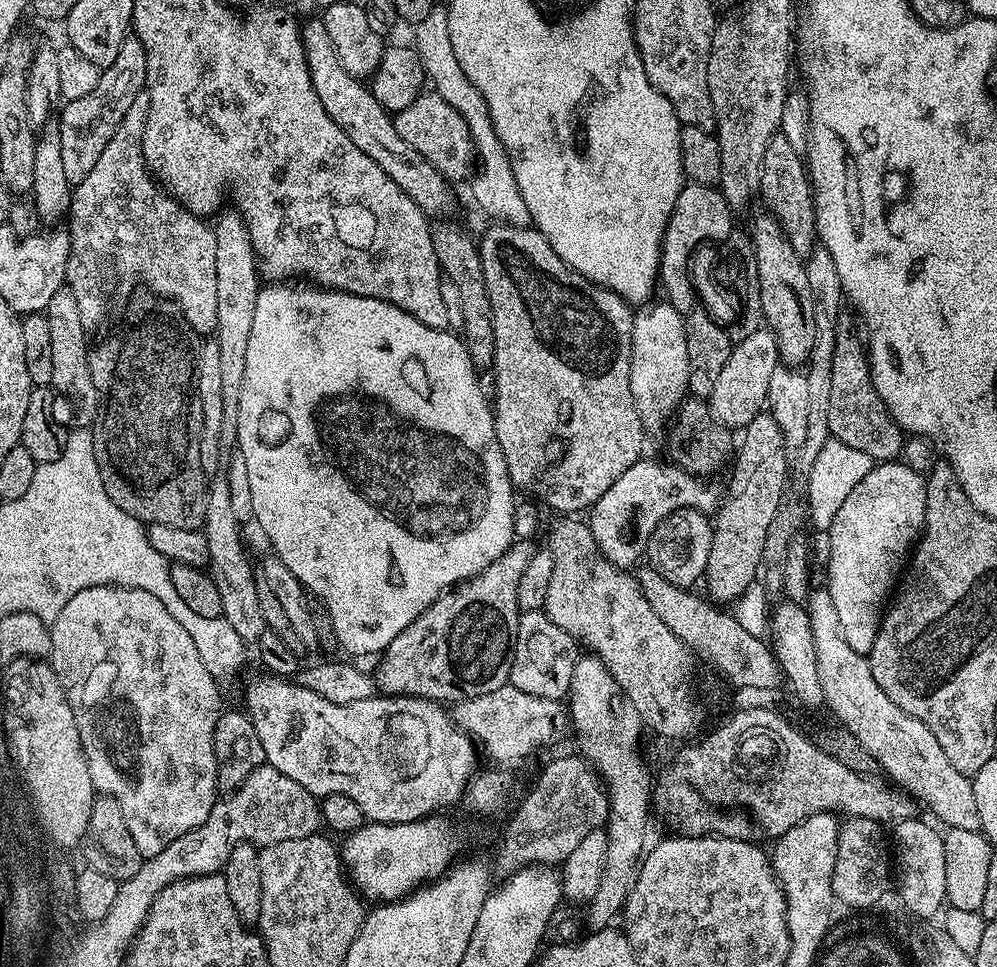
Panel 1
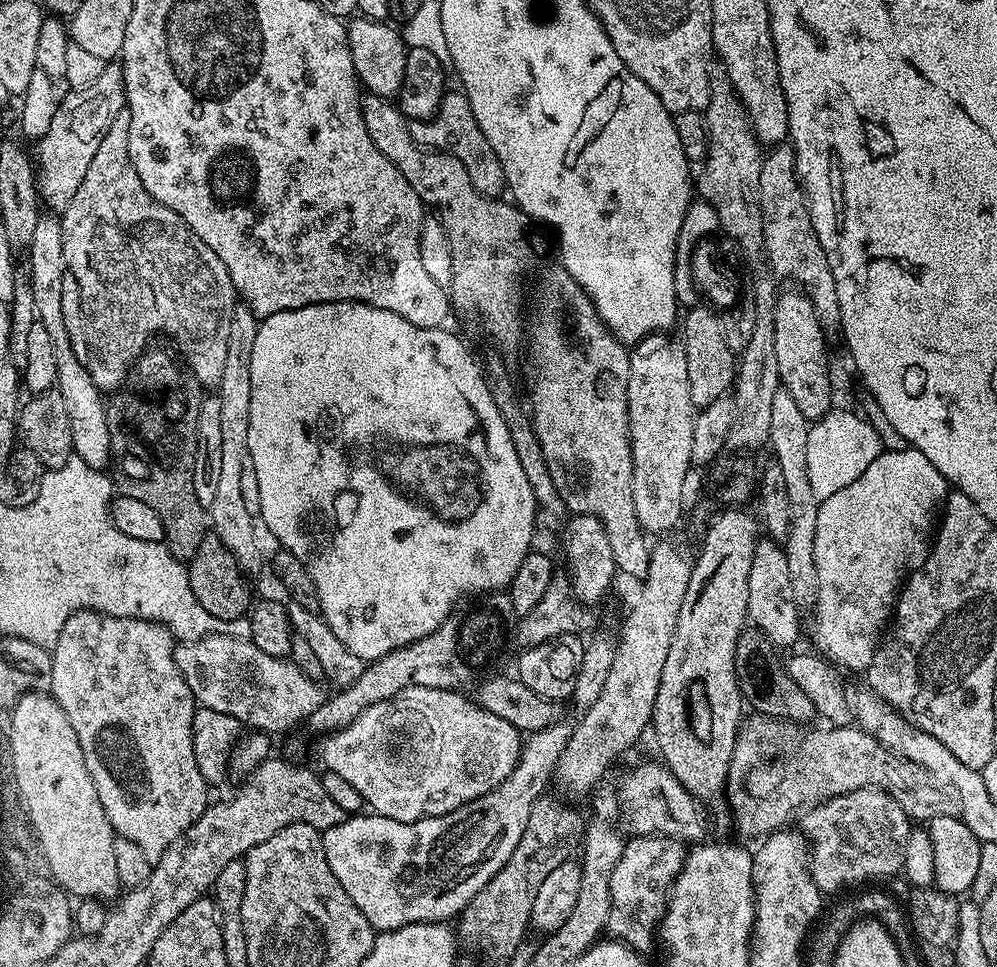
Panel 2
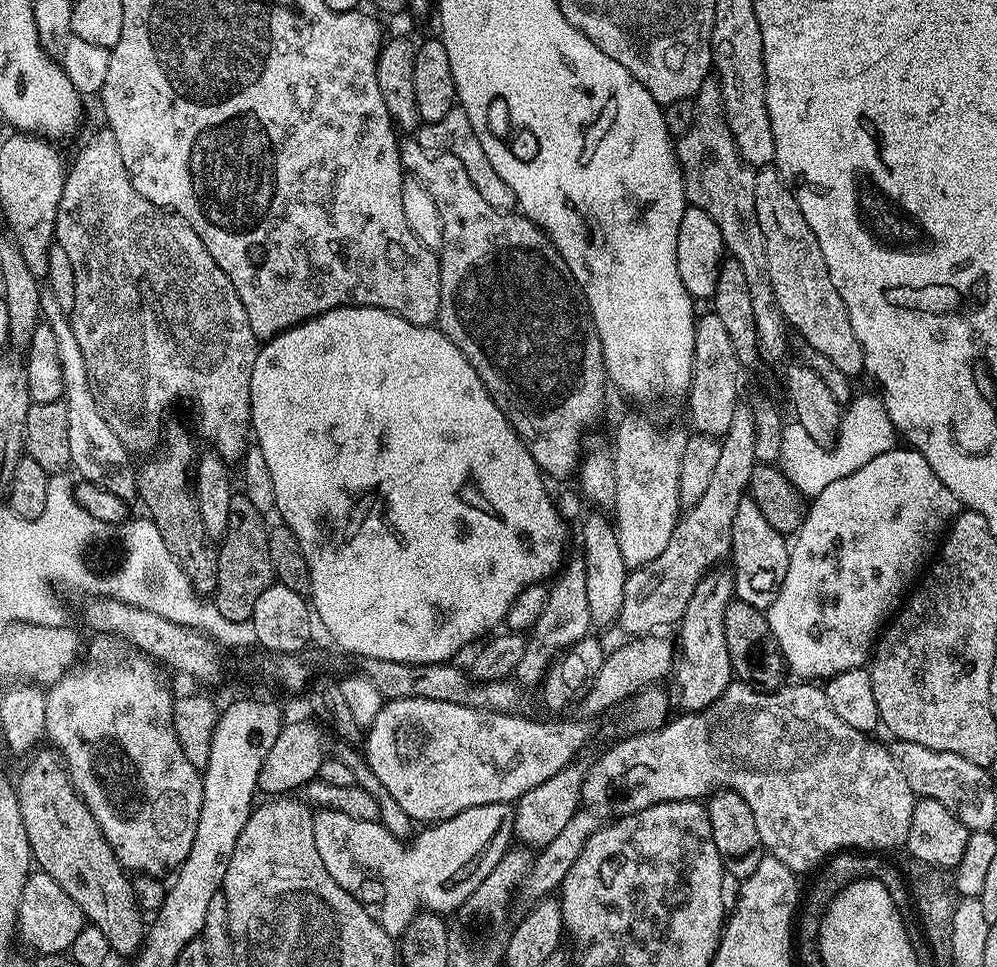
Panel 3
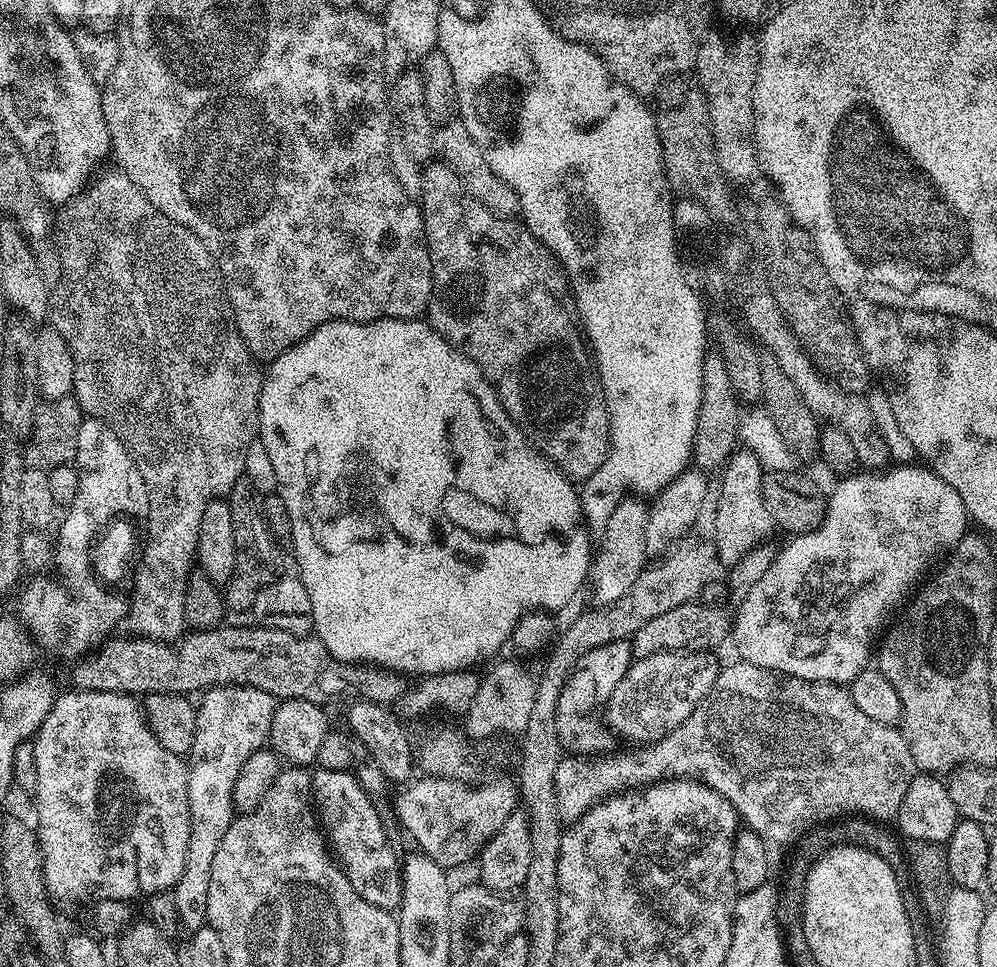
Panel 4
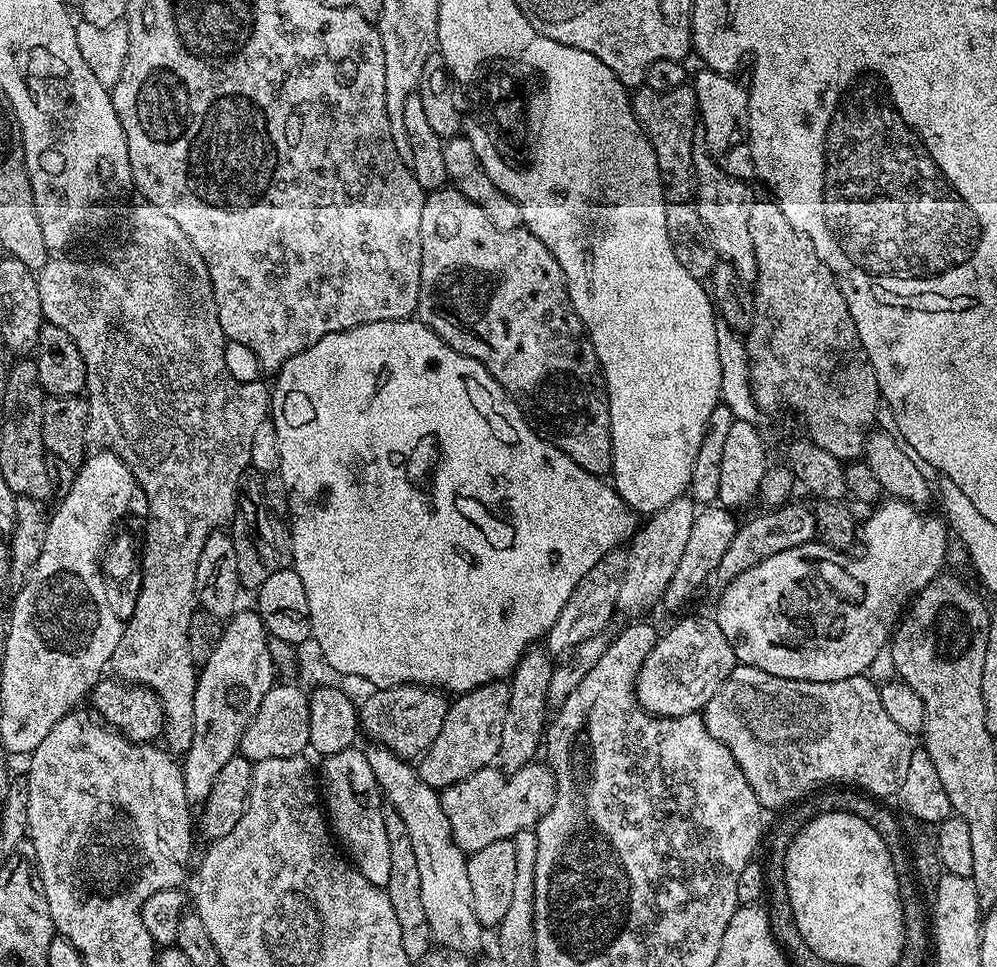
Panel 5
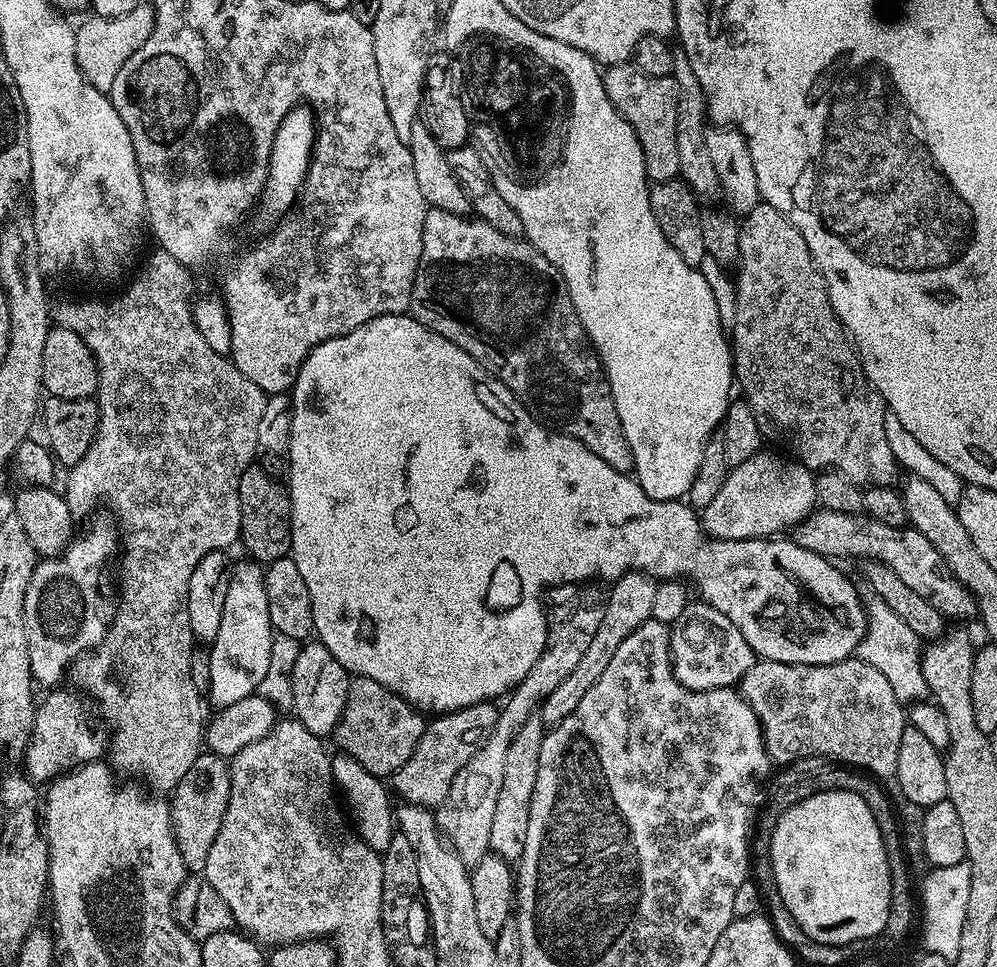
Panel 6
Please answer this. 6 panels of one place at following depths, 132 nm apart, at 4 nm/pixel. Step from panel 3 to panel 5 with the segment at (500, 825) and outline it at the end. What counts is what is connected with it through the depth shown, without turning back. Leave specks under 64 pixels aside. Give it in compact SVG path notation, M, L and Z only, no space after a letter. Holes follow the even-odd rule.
M360 746L347 748L339 754L323 757L322 764L326 819L339 847L346 853L352 867L357 868L362 878L366 878L366 882L374 882L374 886L387 889L390 882L390 838L386 838L384 821L386 801L374 778L374 770L370 770L370 762L366 762L365 749Z

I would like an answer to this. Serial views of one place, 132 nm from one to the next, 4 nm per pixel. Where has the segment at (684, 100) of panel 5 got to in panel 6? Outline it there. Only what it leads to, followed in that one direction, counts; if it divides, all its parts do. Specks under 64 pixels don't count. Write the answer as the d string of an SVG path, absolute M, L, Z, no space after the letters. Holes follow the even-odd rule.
M635 63L610 64L603 69L604 85L618 114L636 132L642 146L649 181L666 182L680 175L678 126L676 125L676 84L671 76L651 76L638 70Z

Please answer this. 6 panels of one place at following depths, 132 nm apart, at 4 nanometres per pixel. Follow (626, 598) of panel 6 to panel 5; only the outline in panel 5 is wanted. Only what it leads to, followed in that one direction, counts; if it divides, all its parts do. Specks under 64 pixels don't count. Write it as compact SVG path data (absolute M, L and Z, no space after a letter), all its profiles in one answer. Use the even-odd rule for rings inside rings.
M685 494L674 498L666 506L651 513L648 520L639 525L636 535L627 545L628 561L626 575L622 578L622 586L618 590L617 613L625 612L628 618L636 618L639 612L652 608L661 603L666 586L674 578L674 570L678 570L678 561L686 551L686 542L690 538L694 520L698 513L698 505L691 496Z

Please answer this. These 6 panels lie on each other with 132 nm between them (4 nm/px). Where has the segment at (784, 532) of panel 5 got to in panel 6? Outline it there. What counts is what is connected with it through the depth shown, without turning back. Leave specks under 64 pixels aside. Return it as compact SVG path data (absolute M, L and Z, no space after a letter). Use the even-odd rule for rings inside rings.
M817 507L791 529L790 539L820 556L861 556L864 562L880 560L890 566L890 570L894 570L894 574L898 574L898 578L902 578L902 582L906 582L906 586L910 586L918 598L926 598L926 602L930 602L930 606L934 606L934 610L938 610L945 618L953 616L956 622L964 622L960 620L968 620L971 616L973 619L977 615L976 600L970 590L953 574L942 554L934 550L934 542L930 542L930 538L926 538L926 534L917 528L898 528L884 520L871 520L863 514L855 516Z

